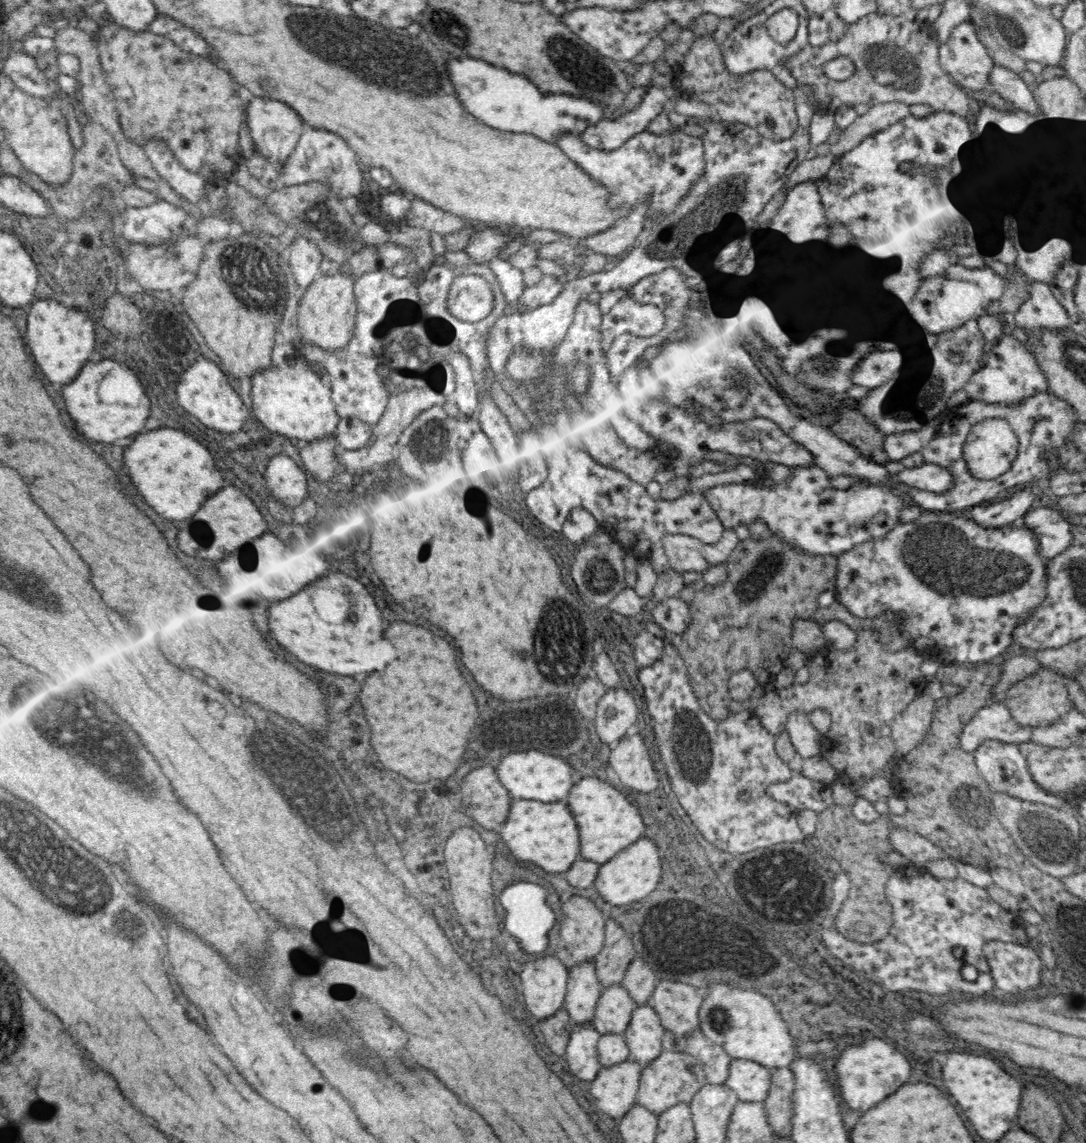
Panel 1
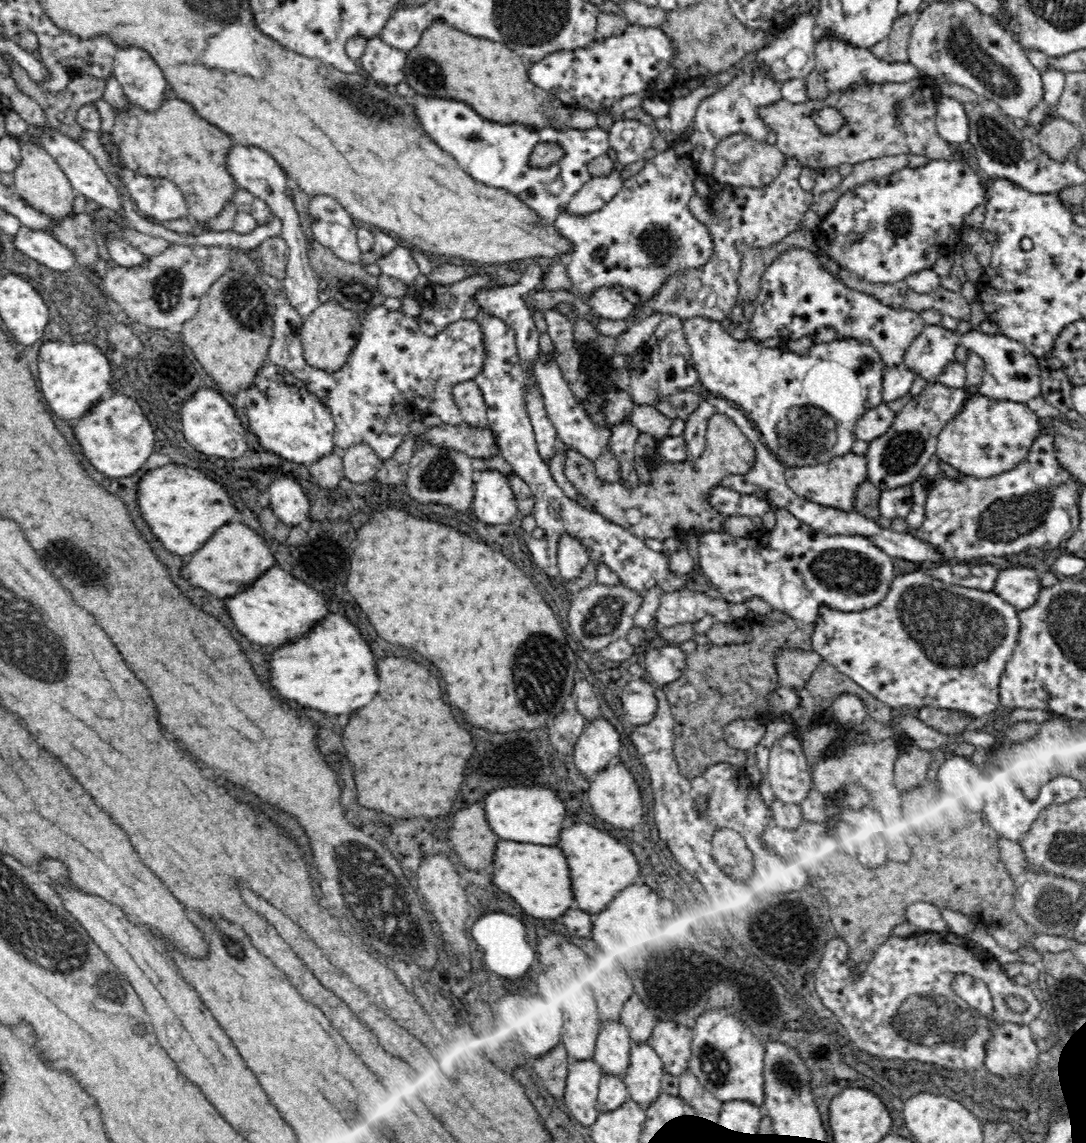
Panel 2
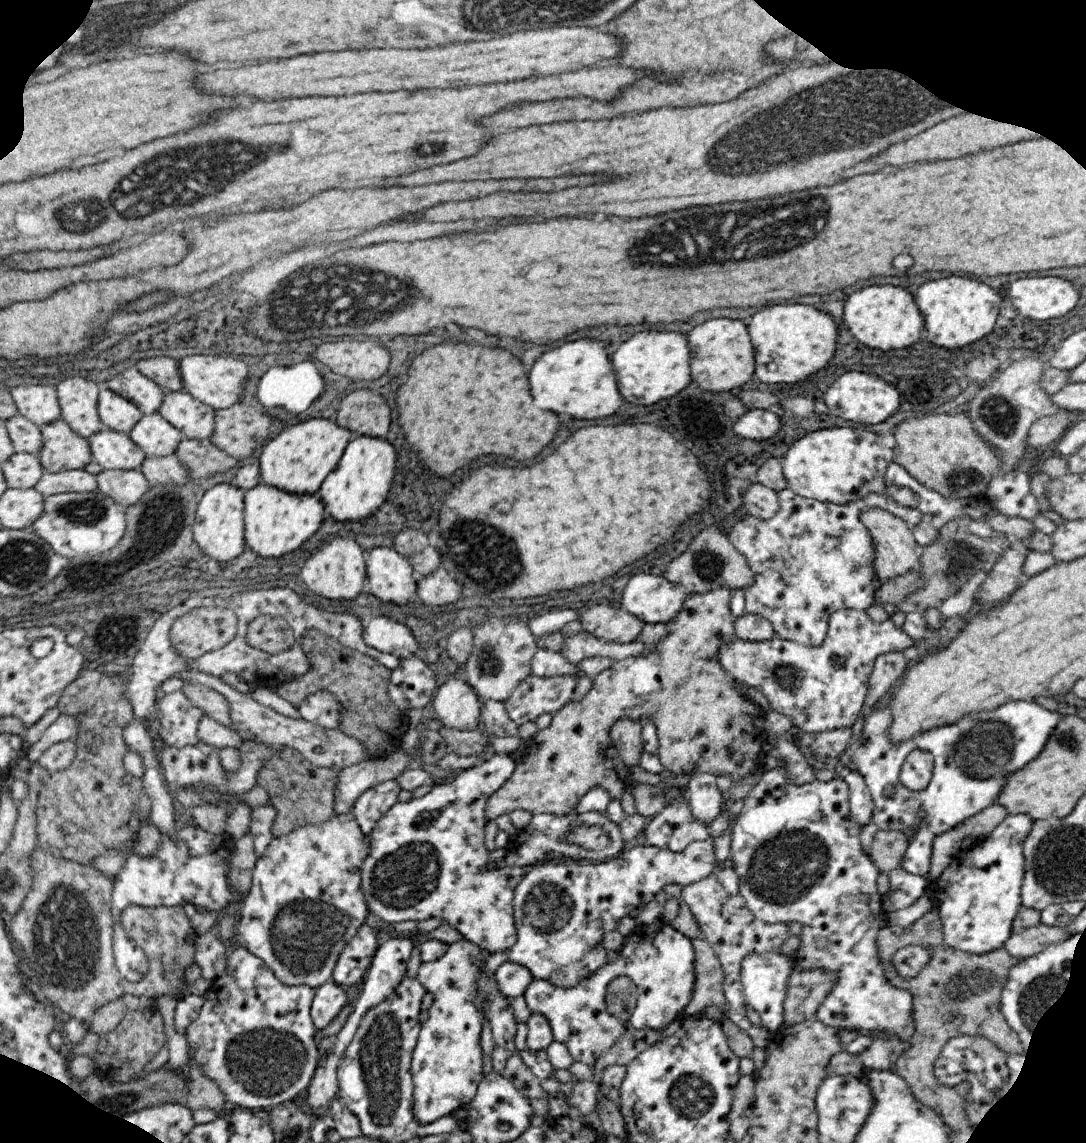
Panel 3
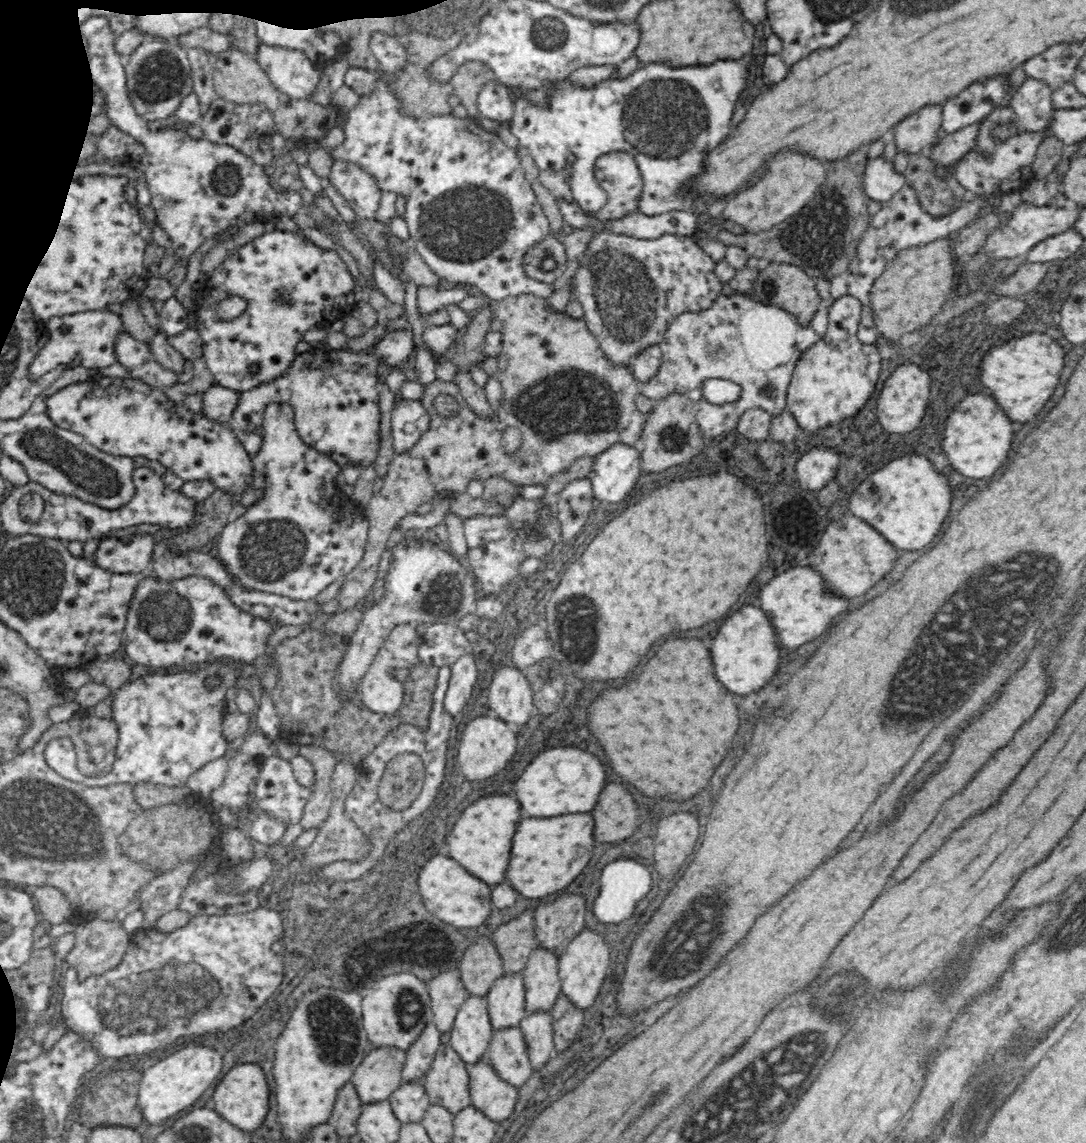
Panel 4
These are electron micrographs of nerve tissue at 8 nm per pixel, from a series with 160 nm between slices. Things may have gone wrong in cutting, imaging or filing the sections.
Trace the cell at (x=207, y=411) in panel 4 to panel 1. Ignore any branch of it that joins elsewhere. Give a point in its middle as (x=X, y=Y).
(x=874, y=370)

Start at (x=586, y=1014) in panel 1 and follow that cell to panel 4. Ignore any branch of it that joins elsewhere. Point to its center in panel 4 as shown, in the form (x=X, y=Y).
(x=541, y=980)

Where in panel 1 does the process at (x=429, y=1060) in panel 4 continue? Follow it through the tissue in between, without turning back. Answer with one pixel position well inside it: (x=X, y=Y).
(x=717, y=1062)

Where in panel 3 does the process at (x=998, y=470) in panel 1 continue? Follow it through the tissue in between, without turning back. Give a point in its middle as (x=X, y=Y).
(x=446, y=1066)

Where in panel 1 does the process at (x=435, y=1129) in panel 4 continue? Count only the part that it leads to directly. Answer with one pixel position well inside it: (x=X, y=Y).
(x=675, y=1130)

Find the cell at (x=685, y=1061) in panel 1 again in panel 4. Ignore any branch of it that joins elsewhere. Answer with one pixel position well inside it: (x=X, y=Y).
(x=446, y=1084)

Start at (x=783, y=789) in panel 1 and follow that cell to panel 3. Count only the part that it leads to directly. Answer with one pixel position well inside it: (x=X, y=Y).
(x=178, y=719)

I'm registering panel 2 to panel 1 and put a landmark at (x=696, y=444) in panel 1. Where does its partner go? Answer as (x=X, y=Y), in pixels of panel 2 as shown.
(x=701, y=513)

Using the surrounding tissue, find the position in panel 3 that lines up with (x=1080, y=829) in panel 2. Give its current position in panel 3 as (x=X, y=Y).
(x=83, y=955)

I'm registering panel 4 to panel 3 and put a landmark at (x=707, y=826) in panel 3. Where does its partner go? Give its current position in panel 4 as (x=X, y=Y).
(x=460, y=313)

